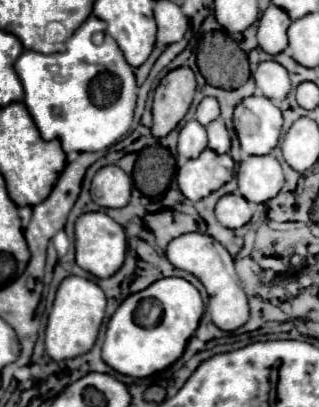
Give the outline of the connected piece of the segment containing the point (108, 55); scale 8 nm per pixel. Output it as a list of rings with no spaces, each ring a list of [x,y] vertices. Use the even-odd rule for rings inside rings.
[[[90,16],[68,40],[66,52],[40,54],[24,50],[16,72],[24,86],[24,104],[44,140],[60,138],[64,152],[98,152],[116,144],[132,124],[136,80],[118,44],[106,32],[106,22]],[[108,62],[108,64],[98,64]],[[54,110],[60,110],[56,114]]]

